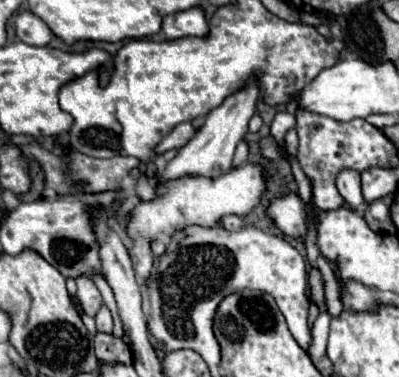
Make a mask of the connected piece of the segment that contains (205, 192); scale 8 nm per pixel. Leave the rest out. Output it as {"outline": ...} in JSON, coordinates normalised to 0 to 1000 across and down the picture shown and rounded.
{"outline":[[[607,435],[591,451],[576,451],[546,472],[511,472],[511,467],[461,467],[431,483],[411,483],[391,493],[396,525],[386,536],[351,536],[326,578],[321,594],[321,626],[336,637],[336,653],[326,663],[326,679],[341,684],[341,737],[351,748],[366,748],[376,732],[381,711],[381,663],[376,647],[381,637],[411,615],[431,626],[436,615],[476,599],[476,594],[501,594],[501,599],[541,599],[551,594],[551,578],[566,568],[591,568],[612,573],[622,568],[637,546],[647,546],[667,493],[667,467],[652,440],[637,435]]]}

